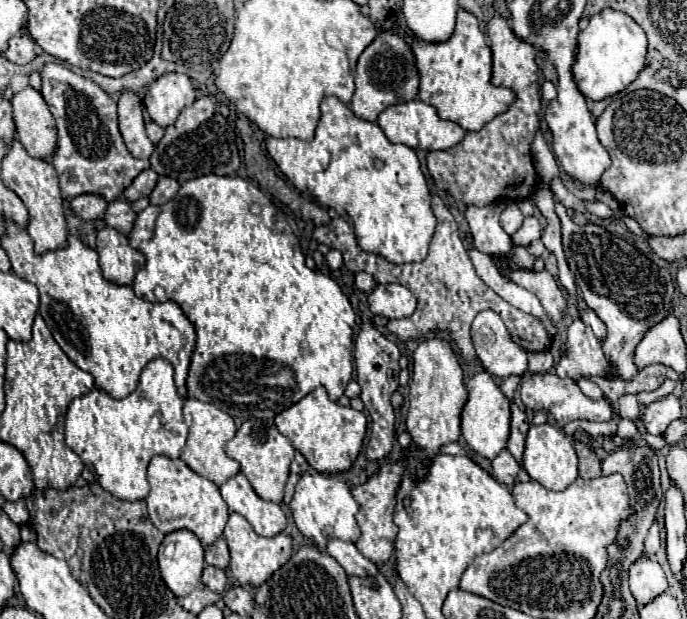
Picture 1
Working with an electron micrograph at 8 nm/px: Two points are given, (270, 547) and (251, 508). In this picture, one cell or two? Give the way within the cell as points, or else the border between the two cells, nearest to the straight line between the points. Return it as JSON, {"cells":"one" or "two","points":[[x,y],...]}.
{"cells":"two","points":[[229,513],[235,512],[244,516],[250,523],[250,526],[252,526],[252,530],[260,536],[272,537],[284,531]]}

